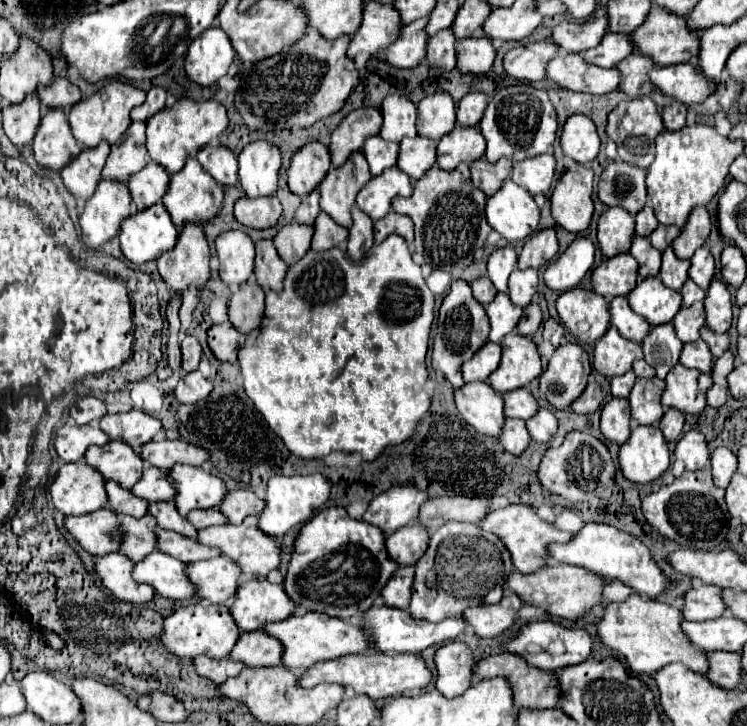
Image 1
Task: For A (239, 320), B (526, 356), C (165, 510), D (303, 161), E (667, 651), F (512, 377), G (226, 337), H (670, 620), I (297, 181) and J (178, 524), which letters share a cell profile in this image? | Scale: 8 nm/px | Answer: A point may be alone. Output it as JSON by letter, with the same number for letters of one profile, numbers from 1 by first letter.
{"A":1,"B":2,"C":3,"D":4,"E":5,"F":2,"G":6,"H":5,"I":4,"J":3}

